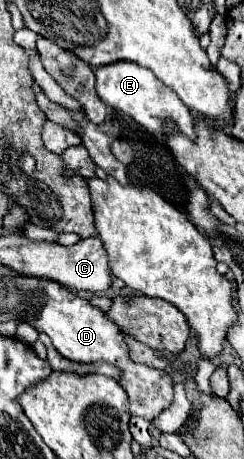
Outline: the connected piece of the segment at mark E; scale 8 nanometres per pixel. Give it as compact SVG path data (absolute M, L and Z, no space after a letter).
M117 61L113 65L101 65L95 69L95 77L97 77L97 95L101 97L103 103L107 103L109 107L113 107L119 113L129 115L131 119L135 119L141 127L145 127L149 133L167 133L161 125L165 119L171 119L177 129L181 129L181 133L185 133L187 137L195 137L193 133L193 117L187 109L187 105L169 89L165 87L149 69L131 63L131 61Z

